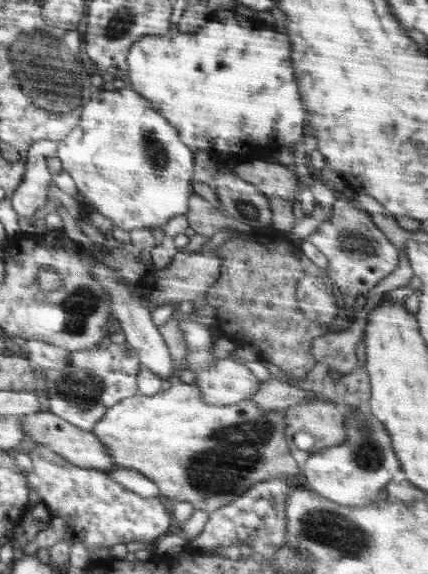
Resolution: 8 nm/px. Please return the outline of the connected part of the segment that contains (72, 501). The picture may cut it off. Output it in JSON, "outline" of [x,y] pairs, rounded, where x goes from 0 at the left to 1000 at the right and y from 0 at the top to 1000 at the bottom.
{"outline":[[[105,777],[58,780],[77,805],[77,817],[58,824],[63,847],[82,854],[93,875],[114,889],[117,908],[114,916],[86,929],[56,962],[79,962],[93,953],[114,956],[143,941],[180,941],[206,960],[257,956],[269,948],[353,944],[362,948],[357,962],[364,962],[371,934],[402,927],[397,880],[376,864],[334,868],[250,831],[243,821],[189,815]]]}

